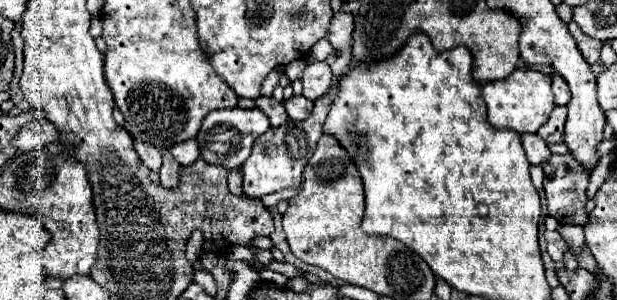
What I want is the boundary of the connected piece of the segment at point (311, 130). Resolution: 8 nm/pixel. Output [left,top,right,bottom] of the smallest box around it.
[241,74,345,198]

